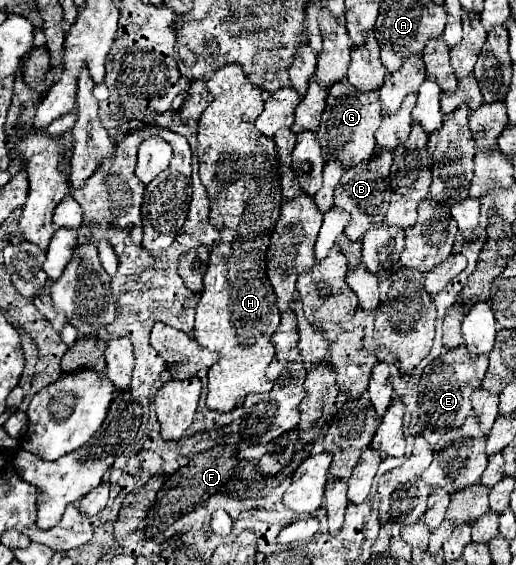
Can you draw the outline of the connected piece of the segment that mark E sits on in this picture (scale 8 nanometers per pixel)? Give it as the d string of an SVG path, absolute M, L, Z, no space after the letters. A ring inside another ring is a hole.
M463 344L431 360L425 366L419 382L419 418L423 422L423 428L431 428L433 432L445 434L451 428L461 426L463 420L473 410L471 394L475 392L477 386L481 386L485 372L487 372L487 356L471 358L469 352L465 352Z

